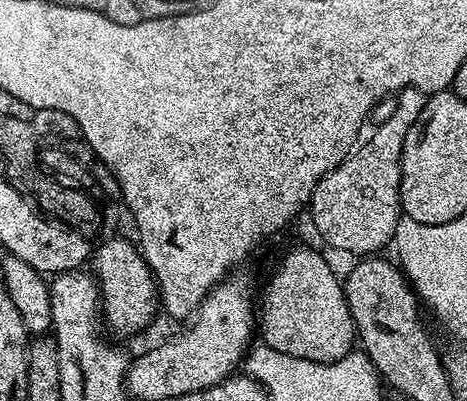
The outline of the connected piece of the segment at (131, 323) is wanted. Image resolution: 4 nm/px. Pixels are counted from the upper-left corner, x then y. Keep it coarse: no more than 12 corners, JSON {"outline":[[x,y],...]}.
{"outline":[[121,235],[102,240],[91,272],[104,324],[137,333],[159,313],[157,280]]}

